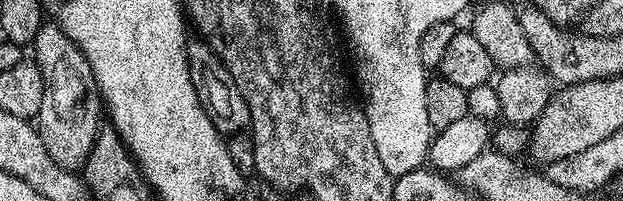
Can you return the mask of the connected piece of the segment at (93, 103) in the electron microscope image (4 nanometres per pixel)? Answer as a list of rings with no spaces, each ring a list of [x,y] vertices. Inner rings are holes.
[[[45,24],[37,32],[33,43],[34,61],[38,62],[45,84],[45,96],[41,100],[37,129],[41,140],[45,140],[45,148],[49,148],[49,156],[57,160],[59,166],[67,170],[78,171],[86,163],[89,152],[95,146],[95,138],[99,135],[101,123],[101,99],[99,89],[95,86],[93,68],[89,68],[89,60],[85,58],[81,48],[63,31],[58,24]]]

